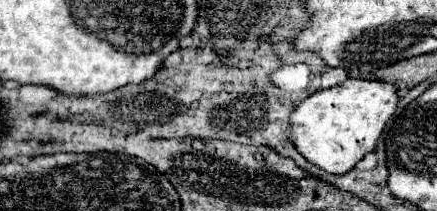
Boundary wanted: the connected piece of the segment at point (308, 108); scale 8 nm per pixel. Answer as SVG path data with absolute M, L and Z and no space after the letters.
M347 79L343 85L309 95L295 107L289 139L309 163L327 173L343 175L375 149L385 123L395 113L397 101L397 89L391 83Z

